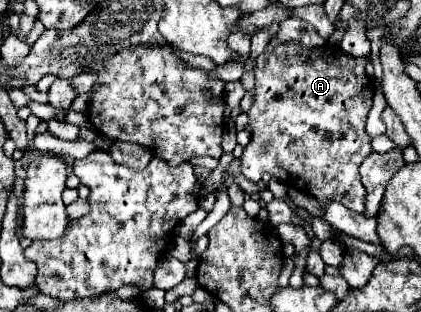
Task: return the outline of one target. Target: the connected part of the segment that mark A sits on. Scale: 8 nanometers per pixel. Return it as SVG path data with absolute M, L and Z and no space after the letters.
M281 43L279 47L267 47L257 57L255 65L255 99L249 109L251 141L241 155L241 171L251 181L261 181L261 175L269 171L275 179L311 193L317 201L335 199L351 211L363 213L365 187L359 177L359 165L373 151L371 137L365 133L367 113L373 103L373 81L365 73L365 57L357 59L347 55L335 45L317 49L303 49L299 43Z

